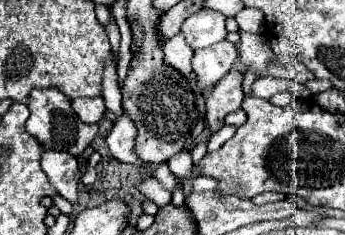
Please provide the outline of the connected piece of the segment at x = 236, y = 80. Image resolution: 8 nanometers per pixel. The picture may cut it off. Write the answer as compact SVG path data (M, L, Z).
M230 70L212 90L210 98L206 100L206 108L208 108L208 126L212 132L218 132L224 126L224 118L230 112L240 110L240 104L244 100L244 92L242 92L242 72L238 70Z

